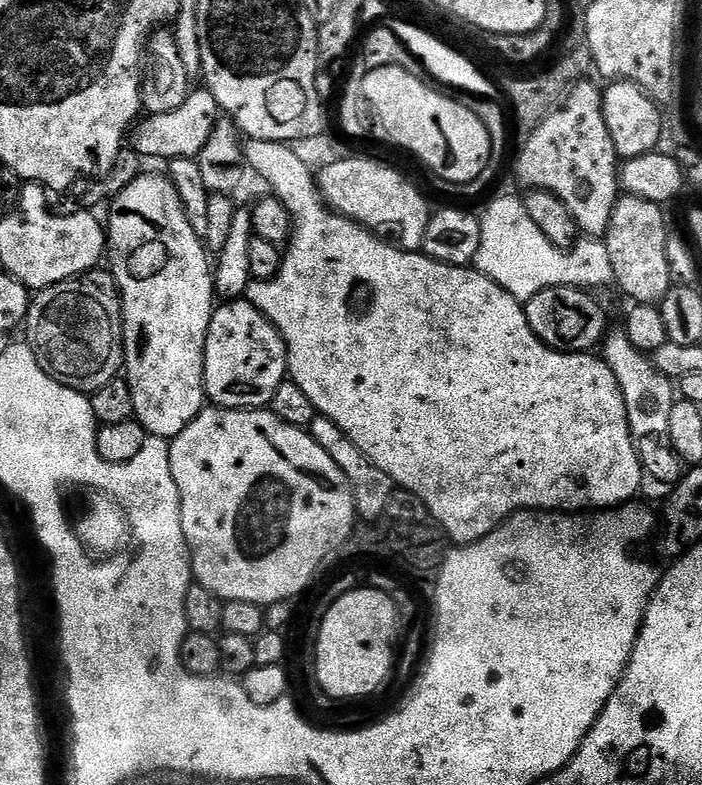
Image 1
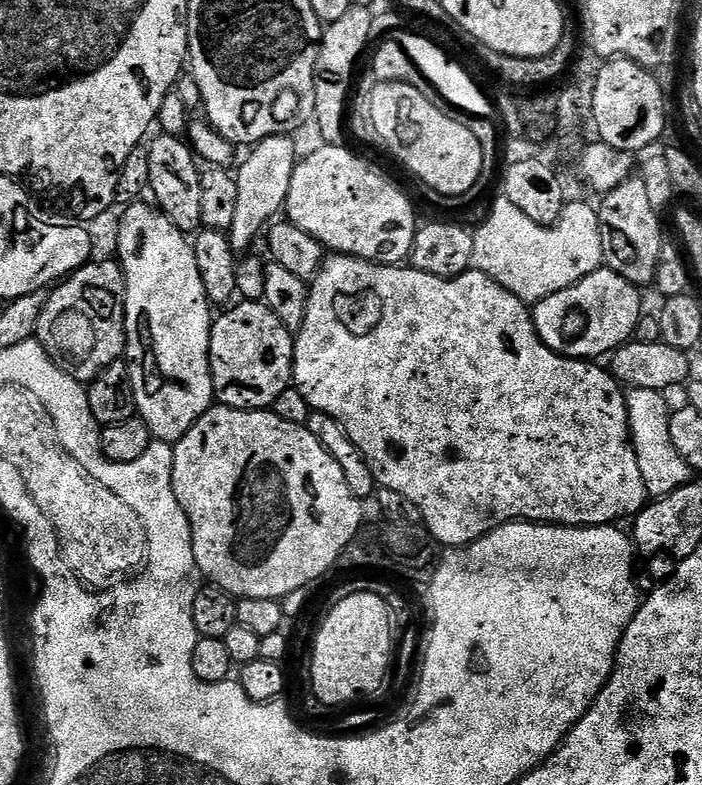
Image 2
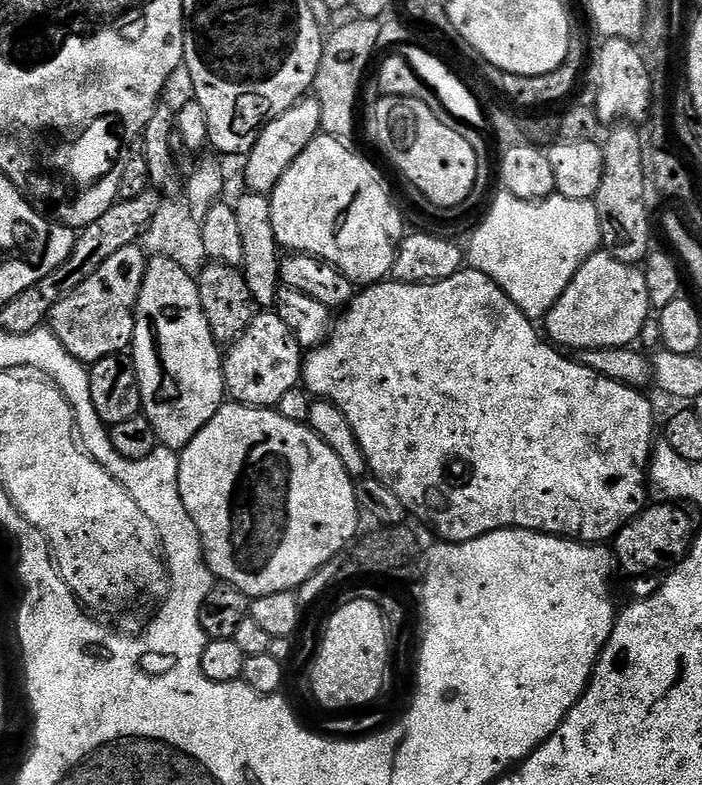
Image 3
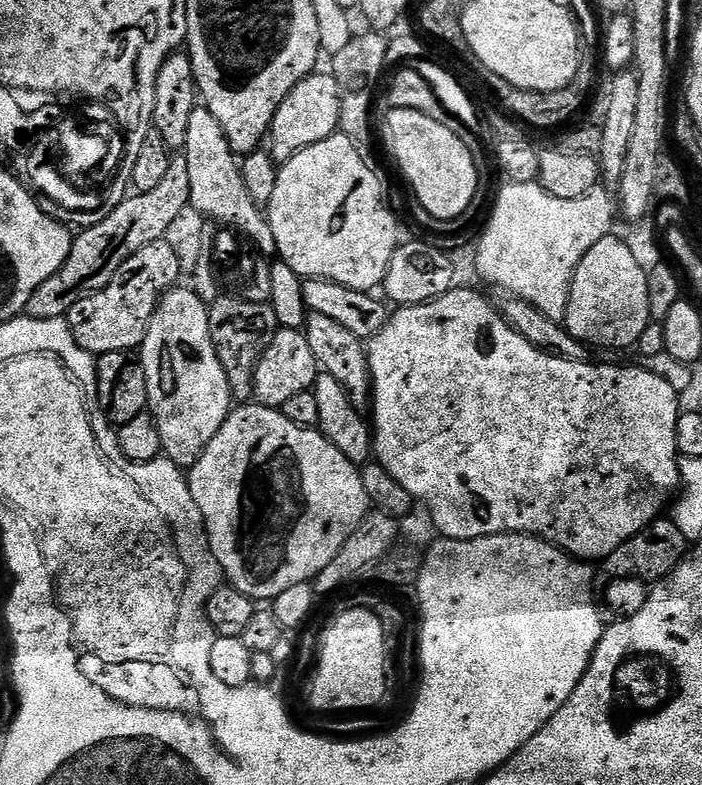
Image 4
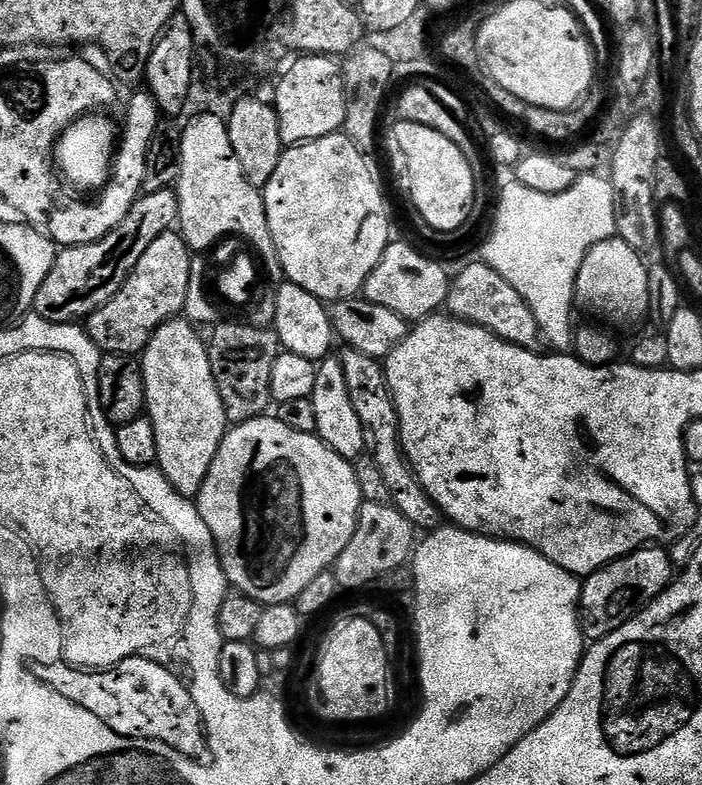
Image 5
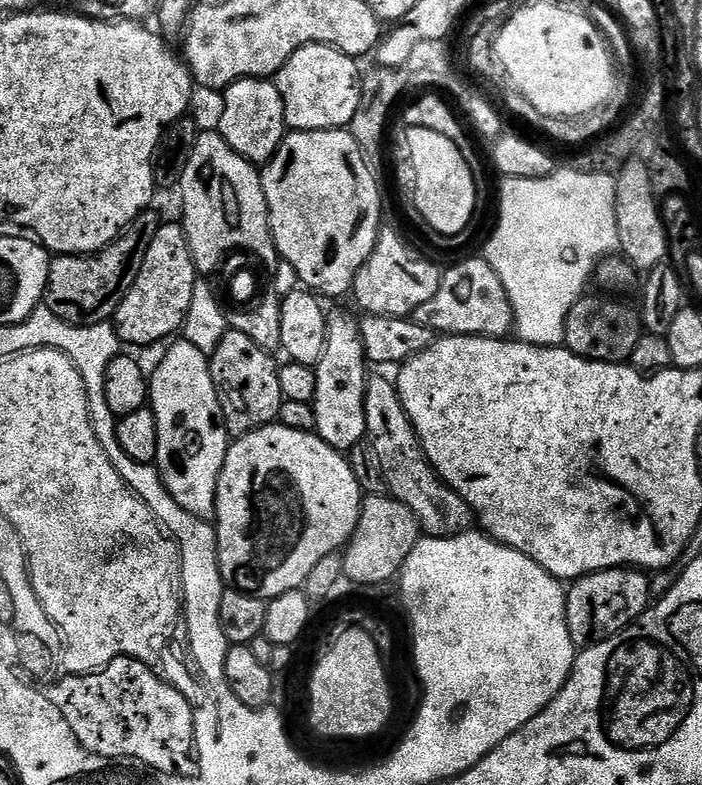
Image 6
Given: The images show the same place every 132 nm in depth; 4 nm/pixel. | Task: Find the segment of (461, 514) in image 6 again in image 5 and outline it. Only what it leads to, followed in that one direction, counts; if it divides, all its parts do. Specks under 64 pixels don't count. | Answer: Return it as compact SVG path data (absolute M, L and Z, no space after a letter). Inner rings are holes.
M345 347L343 351L339 353L342 374L346 374L346 387L350 390L350 402L354 402L354 410L358 413L358 422L362 422L364 451L382 473L382 479L392 495L392 507L399 510L417 529L435 529L441 523L442 513L440 507L430 498L430 494L426 494L426 490L418 482L400 448L398 410L394 406L383 363L350 347Z

